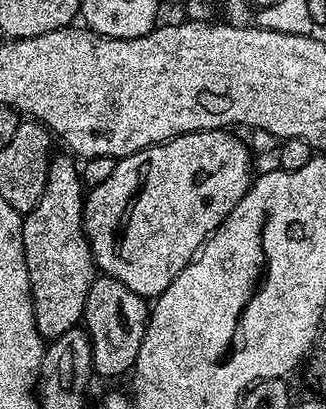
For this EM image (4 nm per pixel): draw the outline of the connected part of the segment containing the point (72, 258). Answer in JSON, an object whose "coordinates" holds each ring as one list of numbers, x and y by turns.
{"coordinates":[[54,155,50,160,43,198,39,198,35,210,24,213,21,222,33,313,41,339,46,342,59,338,59,334,67,334,67,330,82,323,87,290,91,290,91,282,95,278,93,251,85,237,87,192,78,161,72,155,64,155]]}

